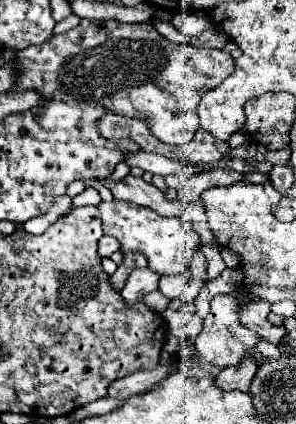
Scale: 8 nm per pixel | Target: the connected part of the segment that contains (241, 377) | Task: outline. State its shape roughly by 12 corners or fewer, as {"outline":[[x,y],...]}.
{"outline":[[256,359],[238,365],[216,373],[214,385],[232,391],[248,391],[258,371]]}

